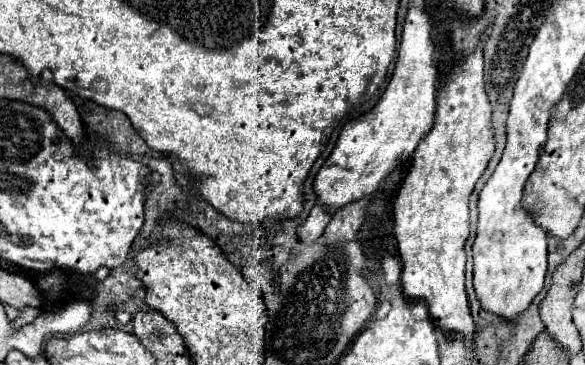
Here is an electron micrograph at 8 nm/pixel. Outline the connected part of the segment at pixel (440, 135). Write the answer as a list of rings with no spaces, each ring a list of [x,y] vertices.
[[[482,47],[468,55],[460,65],[452,69],[446,85],[440,89],[436,99],[436,119],[432,131],[420,141],[414,151],[412,167],[398,191],[394,203],[394,233],[398,241],[398,253],[402,259],[402,291],[410,299],[422,299],[428,305],[430,317],[440,329],[448,329],[464,335],[466,341],[474,335],[474,321],[468,309],[468,295],[464,285],[466,273],[466,251],[464,243],[470,233],[470,209],[468,199],[474,191],[476,181],[482,177],[492,153],[494,153],[494,133],[492,133],[492,107],[484,91],[484,69],[482,69]]]

